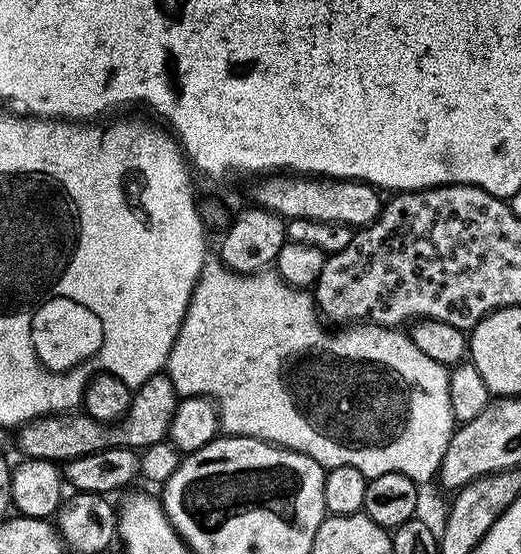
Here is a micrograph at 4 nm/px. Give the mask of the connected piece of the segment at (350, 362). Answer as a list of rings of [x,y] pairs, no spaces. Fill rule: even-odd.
[[[208,263],[203,266],[203,274],[195,285],[189,307],[185,311],[185,319],[177,331],[177,339],[167,356],[165,372],[173,383],[180,398],[210,397],[219,410],[219,424],[224,434],[233,437],[256,437],[262,441],[270,441],[272,445],[280,445],[282,449],[292,449],[298,453],[309,454],[324,470],[333,467],[357,467],[361,475],[368,479],[377,475],[400,473],[416,483],[424,483],[436,476],[449,447],[450,439],[455,434],[457,422],[453,407],[449,407],[449,372],[448,366],[435,362],[425,355],[420,347],[414,345],[406,332],[395,327],[359,323],[354,327],[339,327],[336,333],[326,333],[319,326],[320,314],[317,312],[315,298],[308,290],[295,289],[279,278],[274,271],[261,273],[234,273],[226,269],[222,263]]]

